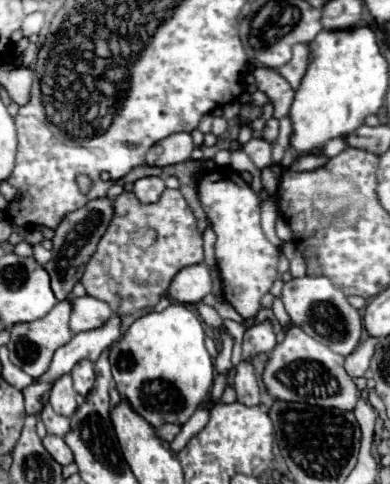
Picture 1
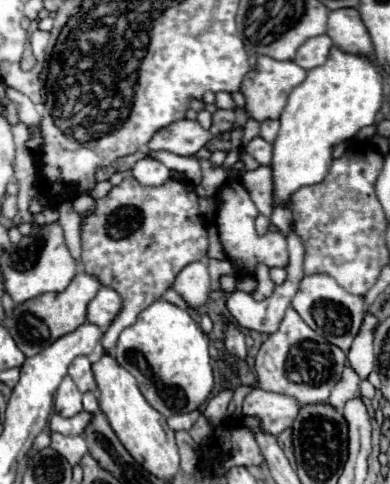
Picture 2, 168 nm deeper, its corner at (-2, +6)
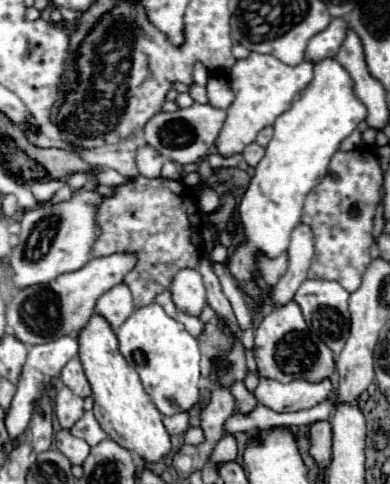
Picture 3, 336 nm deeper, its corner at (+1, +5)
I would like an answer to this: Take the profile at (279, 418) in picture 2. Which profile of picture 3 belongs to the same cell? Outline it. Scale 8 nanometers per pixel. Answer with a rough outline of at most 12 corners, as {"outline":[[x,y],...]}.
{"outline":[[259,379],[255,397],[273,411],[327,401],[333,381]]}

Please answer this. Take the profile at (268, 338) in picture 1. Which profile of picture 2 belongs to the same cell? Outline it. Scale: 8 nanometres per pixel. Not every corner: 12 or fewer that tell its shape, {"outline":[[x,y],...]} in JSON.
{"outline":[[288,238],[288,278],[256,302],[236,290],[226,310],[246,330],[274,334],[302,272],[304,246]]}

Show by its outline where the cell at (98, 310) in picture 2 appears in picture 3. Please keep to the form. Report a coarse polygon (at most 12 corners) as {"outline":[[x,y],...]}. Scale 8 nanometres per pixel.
{"outline":[[125,283],[99,297],[95,311],[117,329],[133,313]]}

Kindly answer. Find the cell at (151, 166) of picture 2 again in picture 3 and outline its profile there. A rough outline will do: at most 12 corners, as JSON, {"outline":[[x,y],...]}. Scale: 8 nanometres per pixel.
{"outline":[[151,145],[137,149],[143,177],[159,177],[165,157]]}

